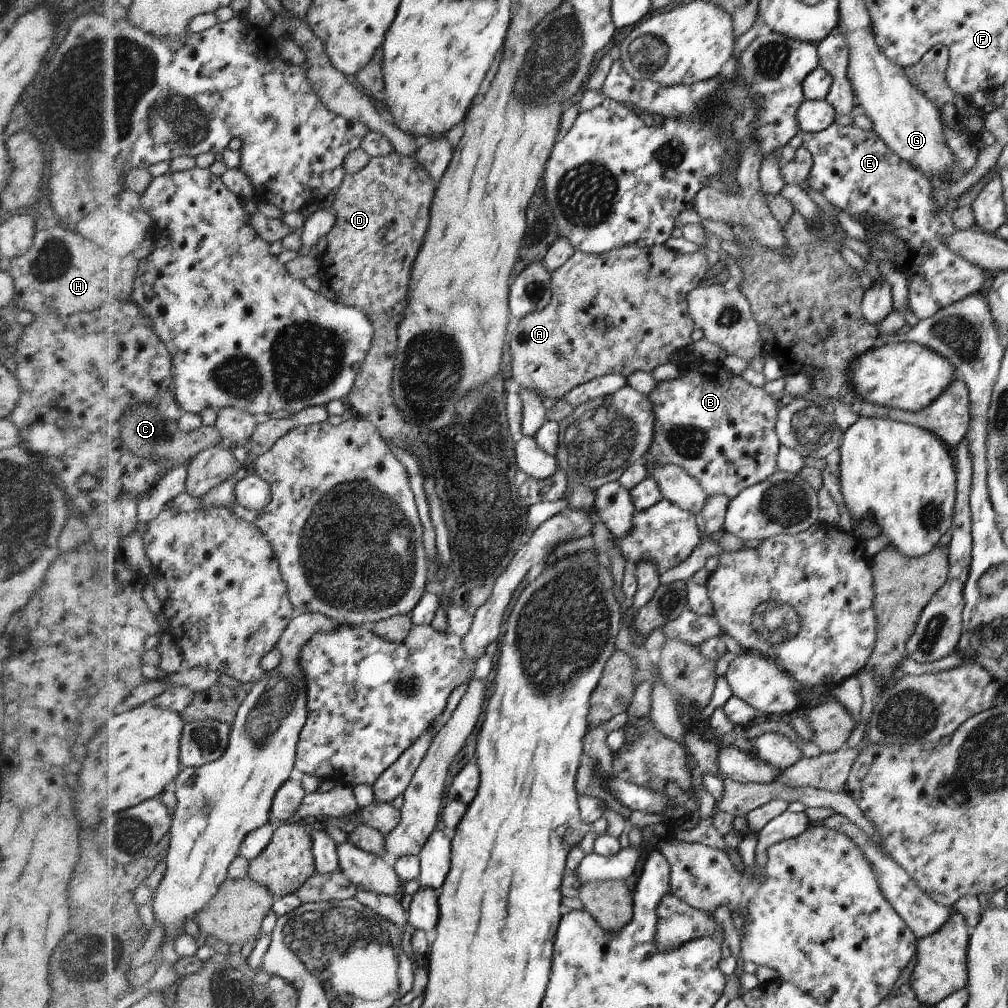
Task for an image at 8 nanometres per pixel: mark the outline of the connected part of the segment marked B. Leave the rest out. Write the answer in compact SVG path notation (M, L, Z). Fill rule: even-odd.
M694 358L682 363L679 369L677 377L658 382L648 394L654 406L655 436L645 454L646 466L681 466L700 482L706 497L726 495L729 499L738 497L744 489L776 472L781 448L778 432L774 432L778 408L764 389L750 386L744 378L730 373L719 361Z

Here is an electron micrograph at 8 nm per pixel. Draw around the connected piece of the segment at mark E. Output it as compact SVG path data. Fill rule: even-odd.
M832 123L828 128L825 128L824 130L821 130L820 132L817 133L807 133L807 132L800 132L799 135L802 138L802 147L807 148L810 151L810 154L813 156L813 165L810 171L810 174L808 175L807 178L807 182L806 184L809 185L810 187L812 187L816 192L819 192L820 194L822 194L822 196L824 196L824 198L826 198L826 200L828 200L828 202L831 202L832 204L834 204L836 210L839 211L844 211L846 213L848 213L850 216L852 216L852 218L854 218L855 220L858 220L863 226L864 228L866 228L867 233L870 237L870 234L872 236L872 238L874 239L874 241L872 242L872 245L868 247L870 248L870 251L872 253L872 257L870 259L876 260L879 264L882 262L890 262L892 265L896 266L896 269L898 269L901 273L904 273L910 280L911 282L911 286L909 288L909 308L913 311L913 313L916 315L916 318L918 318L918 320L922 320L925 318L930 318L931 316L934 316L934 314L938 313L939 310L942 310L944 307L947 307L948 305L954 304L955 302L958 302L960 300L963 300L964 297L967 297L969 294L974 294L974 293L980 293L982 291L980 291L980 288L982 288L982 282L984 282L984 269L980 268L979 266L976 266L974 263L968 262L966 259L963 259L960 255L956 254L956 252L952 251L950 246L948 246L948 242L947 242L947 238L952 236L952 234L954 234L954 222L953 222L953 218L951 217L949 212L946 212L946 210L944 210L943 206L940 206L940 204L935 202L935 194L934 194L934 186L936 185L932 180L930 180L920 169L916 168L915 166L912 166L910 163L907 163L904 159L901 159L899 157L899 155L897 155L895 153L895 151L893 151L891 149L891 147L889 147L887 145L887 143L885 143L883 141L883 139L881 139L879 137L879 135L877 135L875 133L874 130L872 131L864 131L863 129L860 129L854 125L848 125L848 126L842 126L842 125L838 125L836 123ZM940 207L943 207L942 212L938 212L938 214L934 214L934 212L936 212L936 210L938 210ZM866 217L876 217L877 219L882 219L886 224L887 224L887 232L886 233L881 233L880 235L874 235L864 224L863 224L863 220Z

